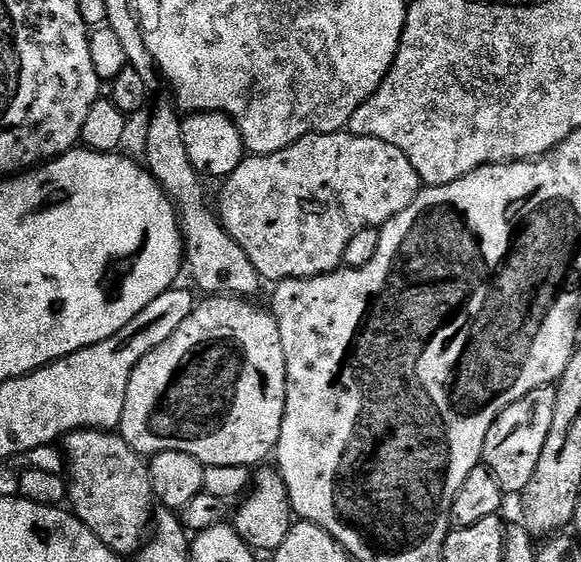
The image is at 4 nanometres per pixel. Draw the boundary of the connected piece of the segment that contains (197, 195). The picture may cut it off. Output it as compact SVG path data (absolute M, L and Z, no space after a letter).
M173 106L170 107L156 108L146 127L144 166L162 186L162 192L170 198L178 217L178 226L182 228L185 270L188 275L190 271L195 285L206 291L202 293L207 296L254 297L250 295L258 291L258 271L252 261L248 261L248 253L244 253L244 249L240 249L240 245L236 245L236 241L232 241L232 237L222 228L222 220L218 218L215 208L206 207L207 184L192 161L188 161L188 149L184 149L183 116Z

